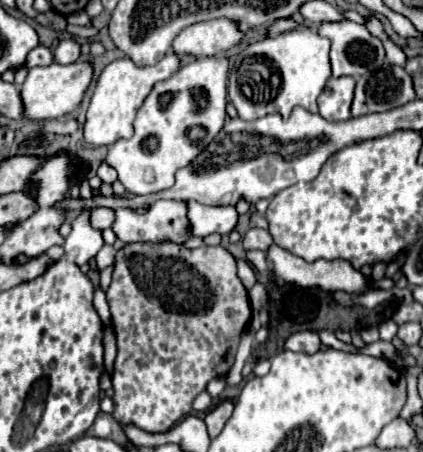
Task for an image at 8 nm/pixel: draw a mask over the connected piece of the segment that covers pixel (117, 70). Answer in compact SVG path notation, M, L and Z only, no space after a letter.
M166 55L162 61L158 61L152 67L136 67L130 59L118 59L112 61L98 77L96 89L92 93L86 123L84 123L84 139L90 145L112 145L118 139L132 137L132 123L136 117L136 111L152 91L152 87L158 81L168 79L178 69L178 55Z

